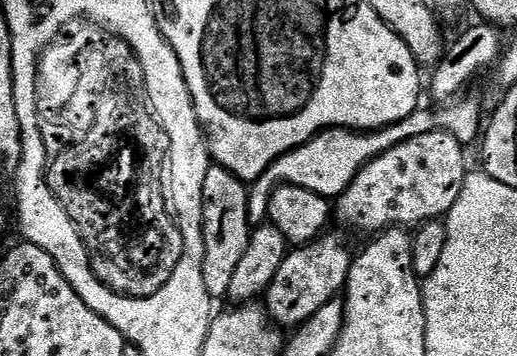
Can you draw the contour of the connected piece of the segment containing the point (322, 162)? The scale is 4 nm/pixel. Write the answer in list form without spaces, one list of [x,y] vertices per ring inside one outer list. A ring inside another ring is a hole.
[[[458,97],[444,105],[437,105],[434,111],[412,111],[407,117],[403,117],[403,121],[395,121],[377,131],[349,131],[346,127],[320,131],[311,141],[291,149],[286,155],[280,155],[260,177],[253,180],[249,187],[250,224],[261,225],[268,220],[269,198],[282,183],[299,185],[303,189],[311,189],[311,193],[319,193],[324,199],[336,200],[337,196],[347,189],[347,185],[355,181],[363,165],[387,153],[387,149],[395,149],[395,145],[411,141],[411,137],[423,137],[423,133],[428,131],[445,131],[463,145],[473,142],[476,144],[483,131],[481,107],[475,100],[465,98]]]

